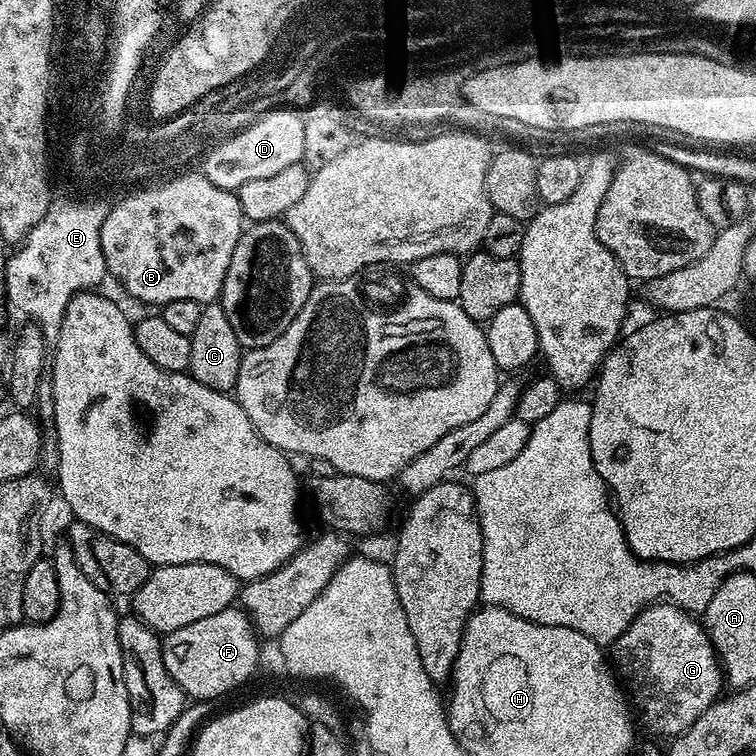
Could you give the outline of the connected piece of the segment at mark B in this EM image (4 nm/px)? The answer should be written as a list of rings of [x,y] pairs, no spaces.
[[[190,171],[129,191],[125,200],[109,207],[106,222],[102,222],[102,254],[106,258],[108,273],[140,302],[157,306],[179,299],[189,299],[202,305],[215,303],[225,284],[230,258],[234,258],[234,246],[238,246],[240,235],[246,227],[242,206],[233,189],[214,186],[203,171]]]

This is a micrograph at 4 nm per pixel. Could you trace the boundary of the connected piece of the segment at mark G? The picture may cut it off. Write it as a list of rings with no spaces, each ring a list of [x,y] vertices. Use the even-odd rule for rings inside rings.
[[[657,602],[643,608],[634,622],[610,646],[610,664],[618,673],[619,679],[626,685],[631,703],[641,708],[640,716],[652,732],[660,736],[675,738],[681,736],[711,704],[721,699],[720,687],[725,687],[724,669],[720,666],[720,657],[711,638],[704,631],[704,625],[693,613],[684,612],[674,604]]]

